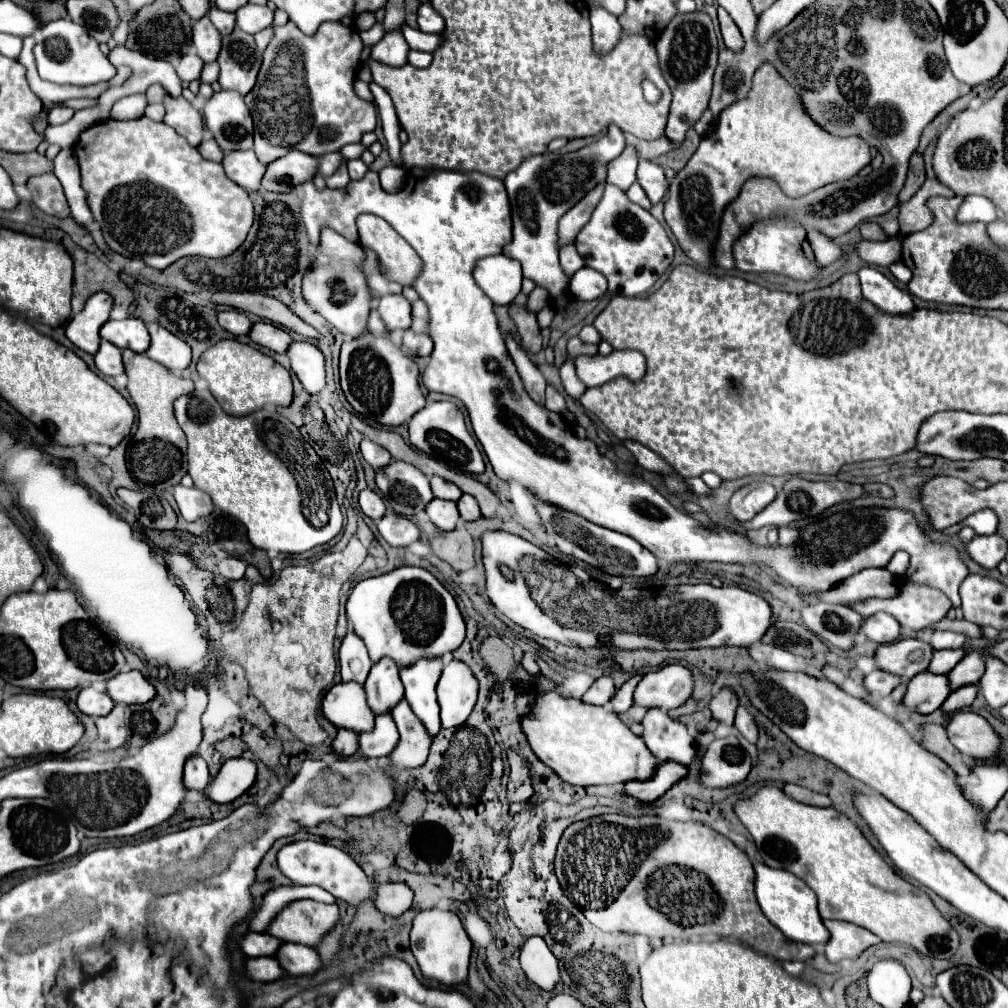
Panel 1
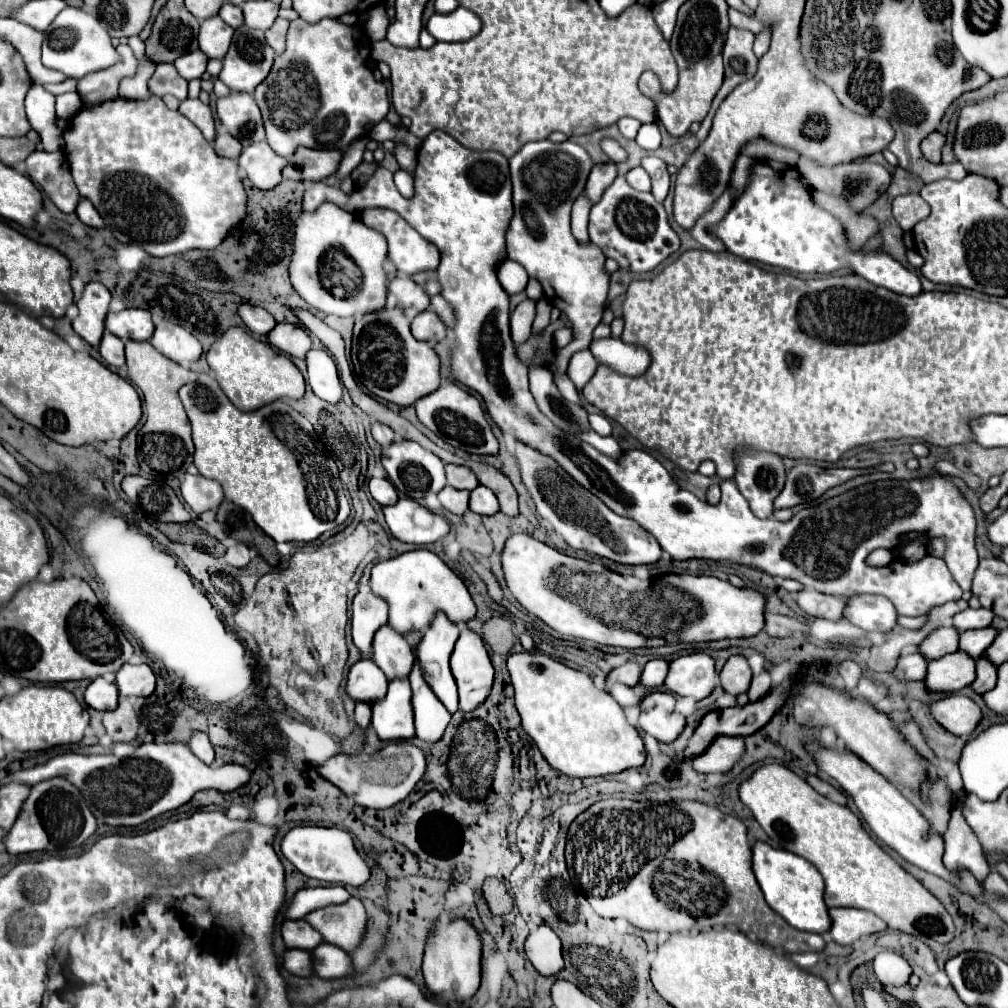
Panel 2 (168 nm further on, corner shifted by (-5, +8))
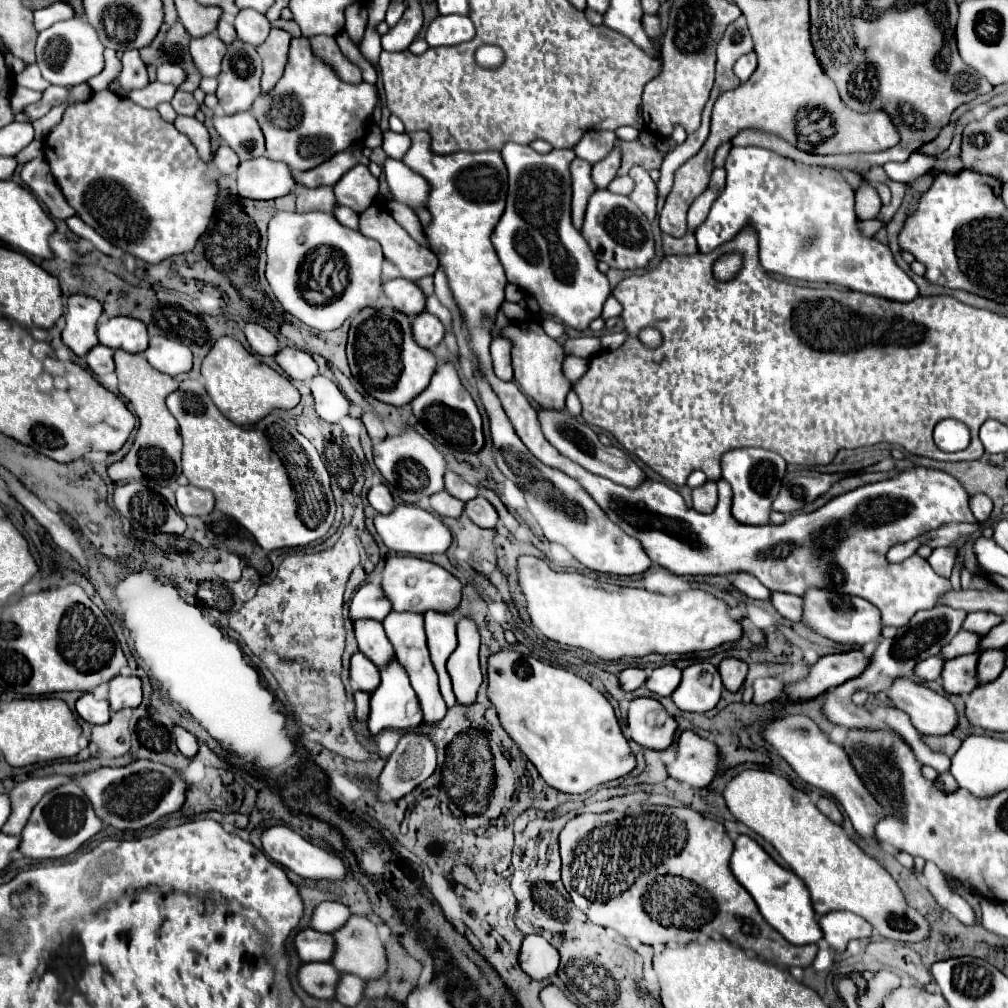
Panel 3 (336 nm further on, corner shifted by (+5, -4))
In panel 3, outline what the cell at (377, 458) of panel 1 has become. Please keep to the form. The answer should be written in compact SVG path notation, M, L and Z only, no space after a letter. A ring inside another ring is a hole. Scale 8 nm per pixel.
M366 412L366 414L362 416L362 422L364 422L364 426L366 426L366 430L368 430L368 436L372 438L372 442L384 440L384 436L388 436L388 434L386 434L386 428L384 428L384 424L382 424L382 420L378 418L376 412Z

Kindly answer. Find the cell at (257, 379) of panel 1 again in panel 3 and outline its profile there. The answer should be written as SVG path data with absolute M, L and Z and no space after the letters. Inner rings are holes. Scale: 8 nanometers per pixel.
M234 338L216 340L216 344L202 362L202 378L206 392L210 394L214 404L234 424L254 424L276 408L290 410L300 402L300 392L286 376L260 362Z

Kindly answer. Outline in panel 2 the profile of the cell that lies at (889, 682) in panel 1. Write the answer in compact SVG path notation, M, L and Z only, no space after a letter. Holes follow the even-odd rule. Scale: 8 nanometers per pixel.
M914 652L898 660L898 668L894 670L894 674L904 680L924 680L926 668L928 668L928 658L922 656L920 652Z

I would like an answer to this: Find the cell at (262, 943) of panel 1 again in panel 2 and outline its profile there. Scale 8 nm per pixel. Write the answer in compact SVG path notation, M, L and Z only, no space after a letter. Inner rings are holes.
M286 920L282 924L282 938L288 948L312 950L324 942L322 934L316 928L310 928L306 920Z

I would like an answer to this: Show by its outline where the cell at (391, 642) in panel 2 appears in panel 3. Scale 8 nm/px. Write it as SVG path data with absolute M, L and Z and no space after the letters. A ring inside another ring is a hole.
M358 620L356 622L356 640L358 640L358 648L360 652L364 652L364 656L372 658L372 664L376 664L378 668L386 668L388 662L392 662L394 648L382 628L380 622L376 620Z

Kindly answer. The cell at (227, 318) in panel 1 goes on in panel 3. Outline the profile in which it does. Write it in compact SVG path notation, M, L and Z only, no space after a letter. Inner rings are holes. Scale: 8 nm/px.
M248 322L244 324L244 336L250 344L250 348L260 356L274 356L278 352L278 340L272 332L268 332L264 326Z

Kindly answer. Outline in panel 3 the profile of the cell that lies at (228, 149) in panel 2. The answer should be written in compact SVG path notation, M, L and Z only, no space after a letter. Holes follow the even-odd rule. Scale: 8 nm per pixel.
M222 144L222 146L214 152L214 156L212 156L212 164L214 164L222 174L234 174L236 168L238 168L238 164L240 164L240 160L238 160L238 156L232 152L232 148L228 148L226 144Z

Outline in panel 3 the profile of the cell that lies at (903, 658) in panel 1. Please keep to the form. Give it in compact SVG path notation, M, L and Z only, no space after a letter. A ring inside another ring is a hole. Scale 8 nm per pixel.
M960 630L960 632L950 640L950 644L946 644L946 646L940 650L940 656L944 656L944 660L952 660L952 658L962 656L962 654L972 654L972 652L978 650L978 642L980 642L980 636L978 636L978 634L970 634L970 632Z

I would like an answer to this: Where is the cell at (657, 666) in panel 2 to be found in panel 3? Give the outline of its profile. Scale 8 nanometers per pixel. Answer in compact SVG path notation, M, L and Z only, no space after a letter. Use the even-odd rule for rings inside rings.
M666 664L666 666L654 668L648 674L648 680L644 686L658 696L670 696L678 684L680 684L680 670L672 664Z

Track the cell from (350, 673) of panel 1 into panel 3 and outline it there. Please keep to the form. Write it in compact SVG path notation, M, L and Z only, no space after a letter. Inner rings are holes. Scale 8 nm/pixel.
M368 582L354 594L348 612L350 612L352 622L356 622L360 618L370 618L370 620L382 622L390 610L392 610L390 602L384 598L380 586Z

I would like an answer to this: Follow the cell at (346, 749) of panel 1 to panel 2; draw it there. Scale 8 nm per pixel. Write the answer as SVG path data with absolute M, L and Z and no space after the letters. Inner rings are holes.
M356 702L356 710L354 710L354 720L360 728L368 728L370 724L370 716L372 716L372 706L366 702Z

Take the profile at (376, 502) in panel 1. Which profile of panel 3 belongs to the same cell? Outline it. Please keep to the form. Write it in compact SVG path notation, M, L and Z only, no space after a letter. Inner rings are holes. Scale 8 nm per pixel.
M378 484L378 486L372 486L370 488L368 502L370 502L370 506L374 508L376 514L390 514L392 508L396 506L390 490L384 484Z

